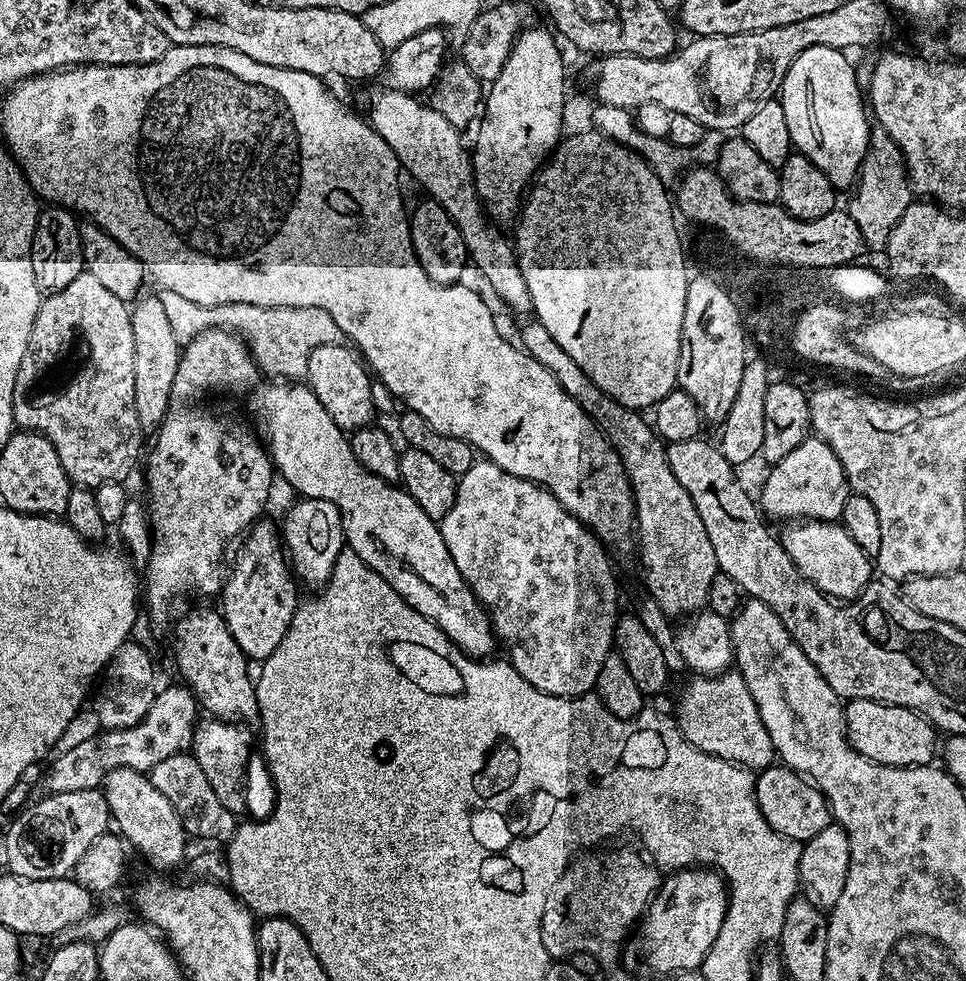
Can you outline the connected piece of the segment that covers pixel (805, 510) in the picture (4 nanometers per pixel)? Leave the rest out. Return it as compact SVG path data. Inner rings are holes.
M809 435L798 450L790 450L782 462L771 465L767 471L768 477L758 495L758 504L769 517L785 516L788 522L839 521L842 506L846 506L850 494L848 479L842 470L842 462L838 462L838 454L834 454L834 450L830 450L827 442L819 436Z

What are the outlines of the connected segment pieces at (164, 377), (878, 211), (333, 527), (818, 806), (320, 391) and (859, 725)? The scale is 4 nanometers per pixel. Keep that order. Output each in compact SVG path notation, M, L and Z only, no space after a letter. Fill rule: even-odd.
M141 295L131 305L134 330L134 410L138 410L141 429L156 430L170 406L171 387L177 373L182 346L166 319L159 295Z
M883 130L877 131L877 136L875 133L871 137L870 151L864 157L864 164L860 167L860 175L852 194L852 201L846 204L846 211L854 218L854 222L858 222L858 230L862 230L865 245L869 249L887 249L888 235L892 233L908 205L913 203L914 193L908 183L904 156Z
M300 498L297 501L284 520L284 528L282 524L282 544L294 565L295 575L308 584L323 586L330 578L338 554L346 548L340 515L328 500Z
M769 766L756 776L756 801L758 810L762 810L762 818L770 822L778 834L791 840L806 841L814 838L826 826L833 823L832 812L828 808L828 800L815 784L809 782L799 772L787 766Z
M347 343L323 344L315 348L308 359L306 384L312 389L318 402L326 406L326 414L334 418L334 422L345 434L354 433L373 423L372 415L376 408L372 405L371 388L374 380L361 357Z
M849 700L844 704L844 725L846 734L852 749L866 758L870 758L875 764L885 764L895 768L919 768L933 763L938 756L938 740L936 744L937 729L931 720L921 716L912 708L903 708L893 704L883 704L877 700Z

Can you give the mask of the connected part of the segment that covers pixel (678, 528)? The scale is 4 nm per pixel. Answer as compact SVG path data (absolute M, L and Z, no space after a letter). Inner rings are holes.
M535 318L528 321L530 321L529 324L524 324L520 328L519 347L534 357L542 366L546 366L546 370L550 370L554 378L558 378L562 390L566 390L566 394L570 394L570 398L578 402L578 406L582 406L584 413L592 419L596 427L600 429L600 433L607 438L610 447L616 451L626 470L632 487L632 501L636 507L634 536L635 539L640 539L640 564L644 567L644 584L648 587L647 595L658 602L658 606L669 618L676 618L676 616L684 618L701 611L707 605L711 582L714 581L714 576L718 571L714 558L714 546L710 546L706 526L702 526L702 518L698 510L694 510L694 498L686 494L686 486L682 486L682 482L674 478L674 470L670 470L665 441L656 435L655 427L649 421L647 424L640 417L643 415L637 409L628 408L610 394L606 394L602 386L595 384L590 374L586 374L586 370L582 370L582 366L578 366L578 362L574 362L574 358L570 358L570 354L566 354L566 350L562 350L558 342L554 342L554 338L550 338L550 330L546 330L546 326L542 326Z

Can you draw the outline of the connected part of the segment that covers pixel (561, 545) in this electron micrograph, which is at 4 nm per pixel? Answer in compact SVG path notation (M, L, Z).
M480 458L473 462L470 470L466 470L466 474L458 477L456 486L457 494L454 504L450 507L444 520L439 521L440 533L444 539L446 550L450 550L450 558L454 558L454 566L458 566L462 578L471 586L477 600L484 605L484 611L492 619L497 641L503 647L504 644L508 647L508 653L506 653L508 663L514 666L514 670L518 670L518 674L522 674L522 678L526 678L526 682L530 682L530 686L534 686L546 694L555 696L589 695L595 689L596 679L602 670L602 662L606 662L606 658L613 651L618 619L616 576L612 573L612 564L608 561L607 554L604 553L605 545L601 543L592 529L567 512L562 506L562 502L558 502L558 498L554 498L554 494L550 494L543 486L530 482L526 478L506 474L506 470L502 470L502 466L498 466L490 459Z

